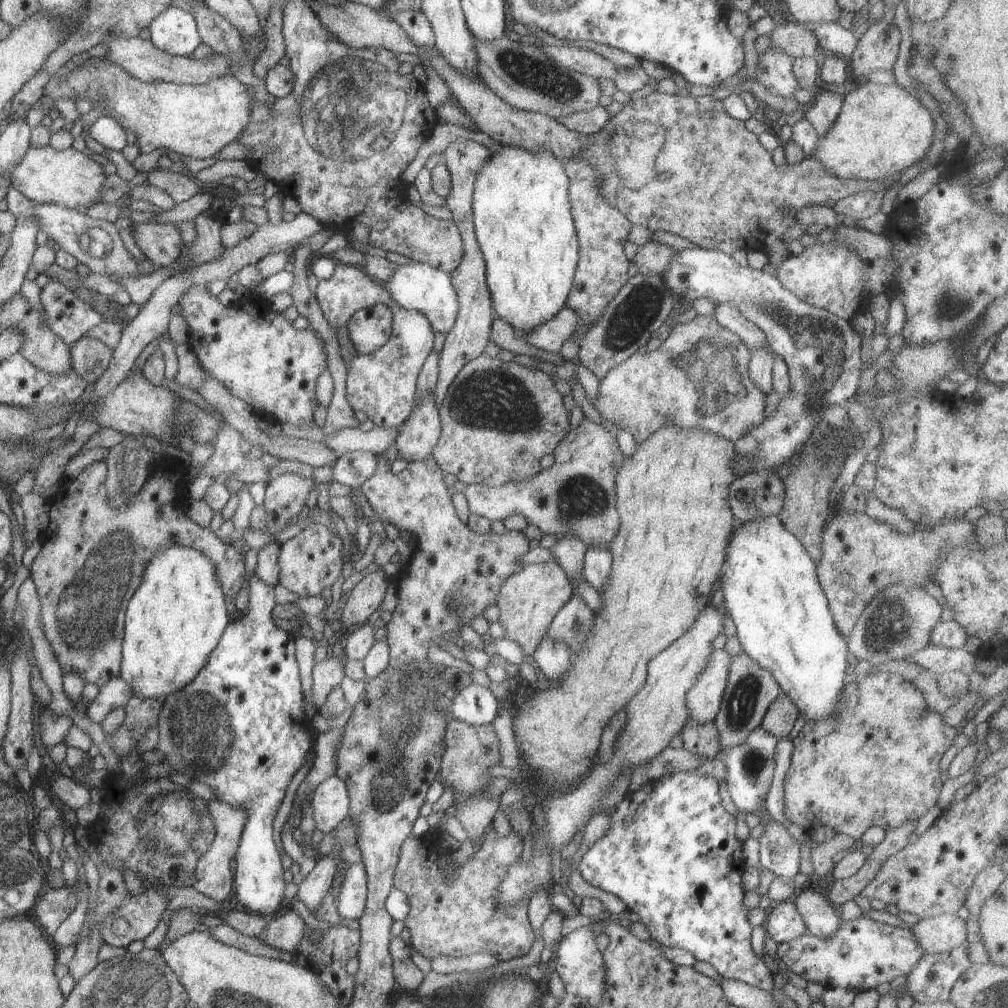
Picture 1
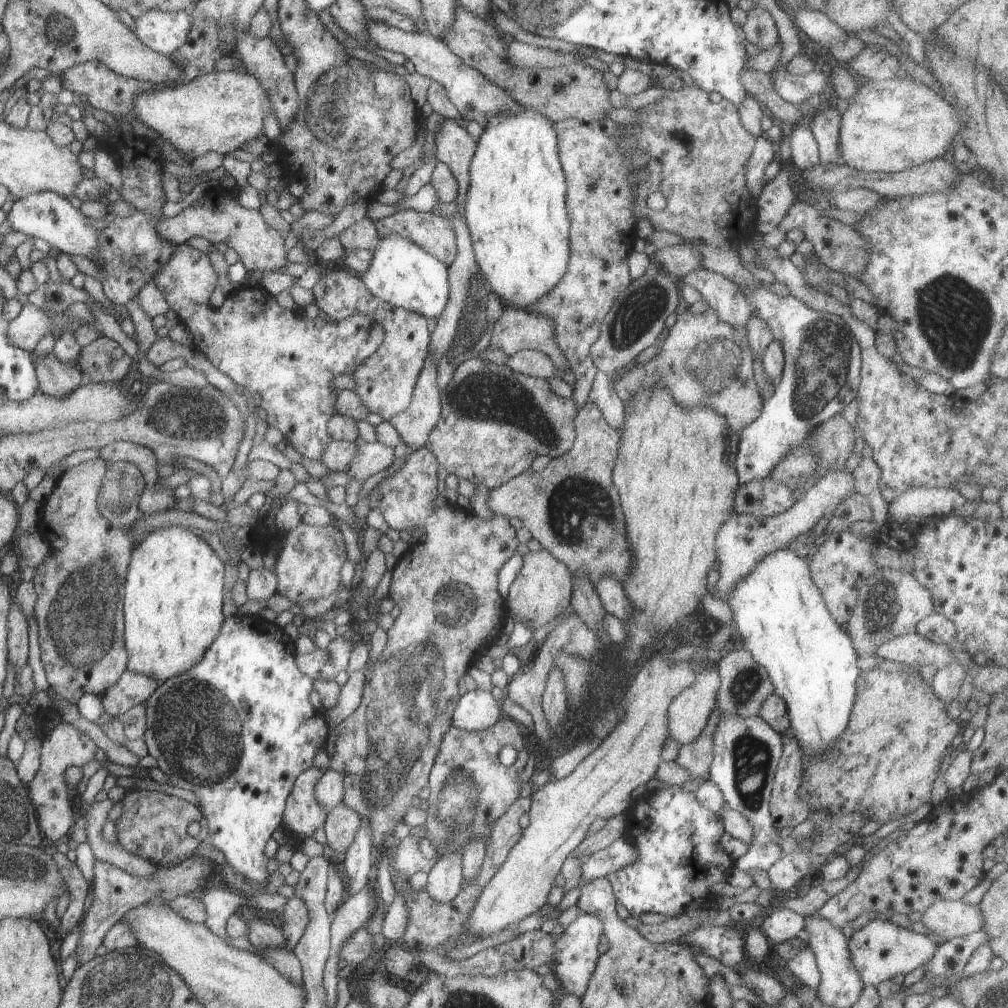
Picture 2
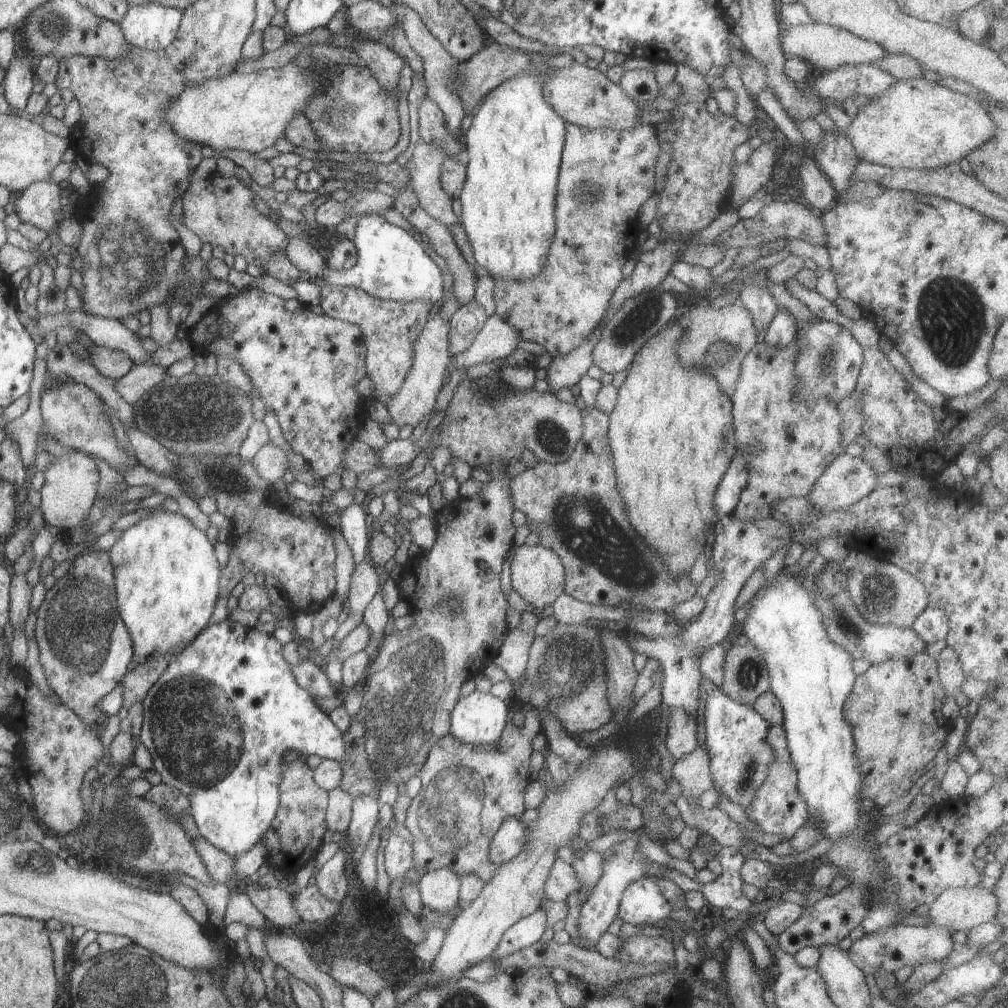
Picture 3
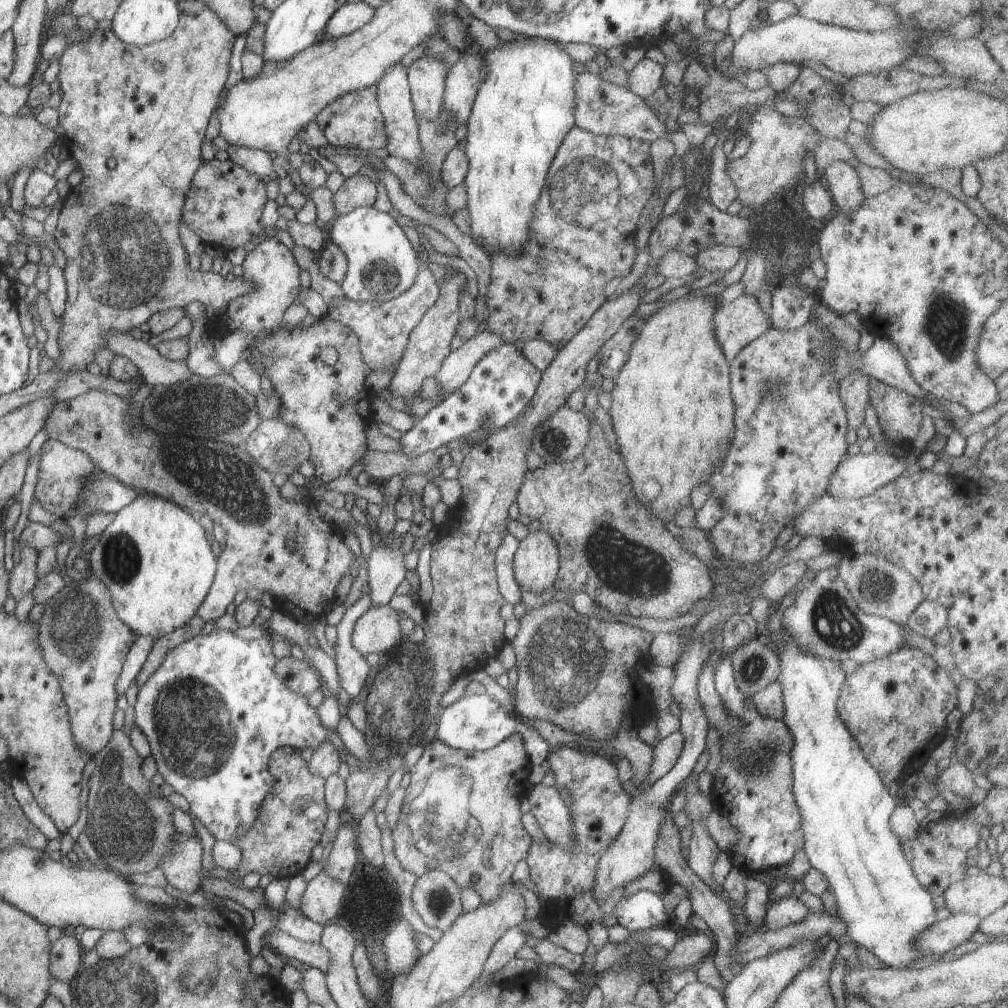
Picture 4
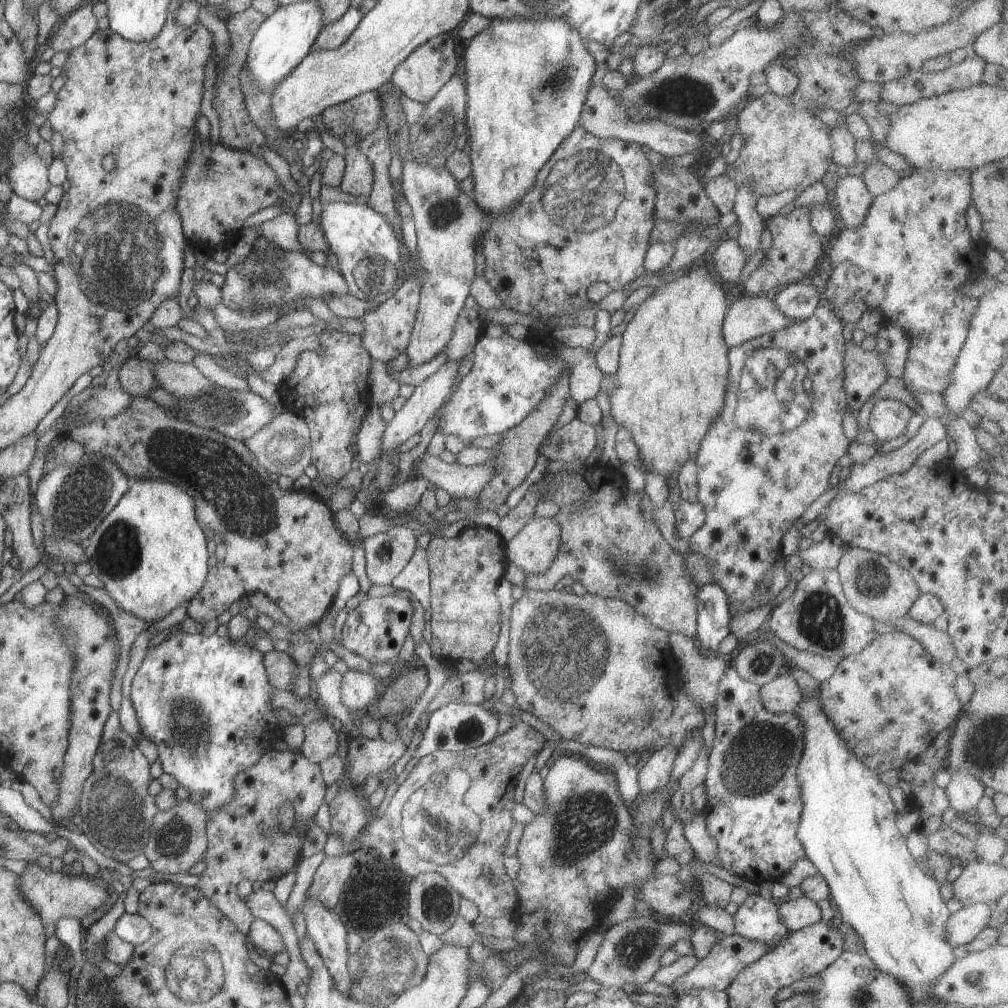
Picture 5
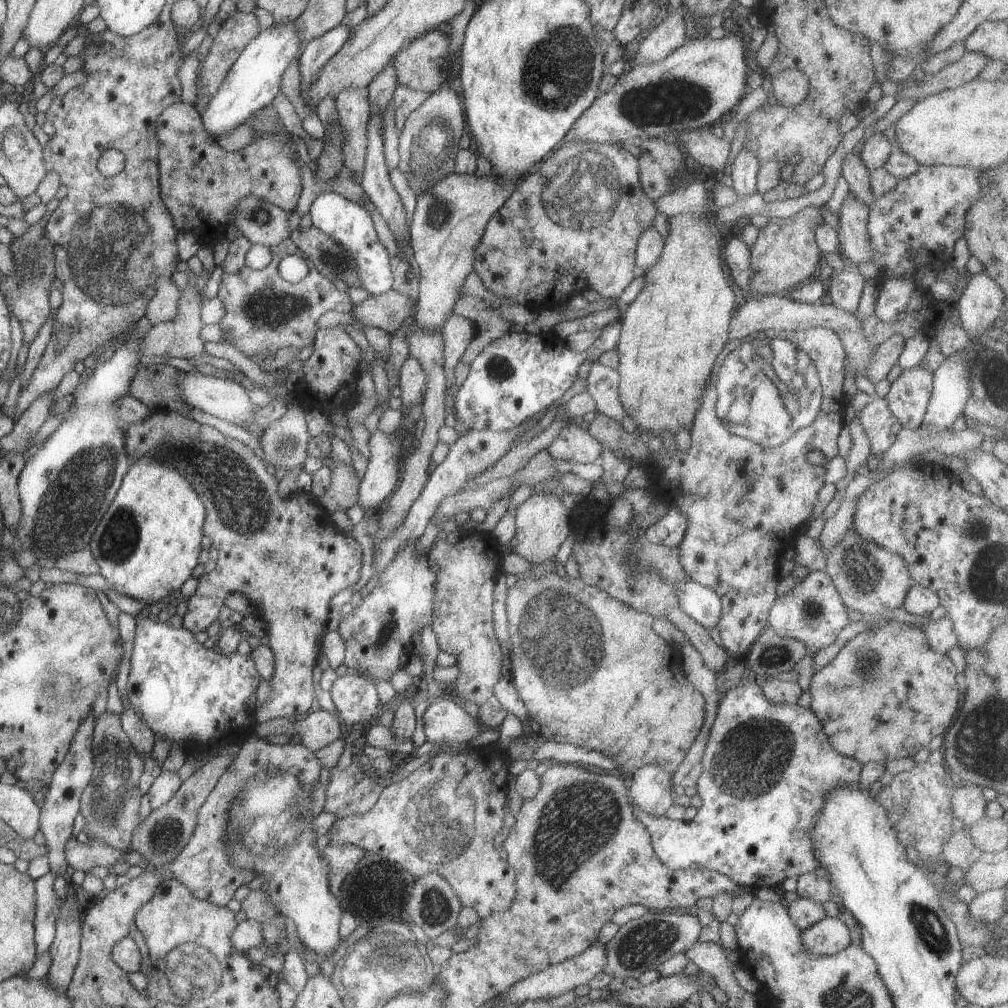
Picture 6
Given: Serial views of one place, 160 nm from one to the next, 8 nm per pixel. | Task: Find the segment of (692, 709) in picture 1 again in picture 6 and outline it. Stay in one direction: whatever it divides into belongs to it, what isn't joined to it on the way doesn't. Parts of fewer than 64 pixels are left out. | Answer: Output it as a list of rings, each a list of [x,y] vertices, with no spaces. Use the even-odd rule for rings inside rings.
[[[650,764],[633,774],[628,798],[642,812],[652,816],[664,816],[673,805],[673,790],[671,775],[660,766]]]

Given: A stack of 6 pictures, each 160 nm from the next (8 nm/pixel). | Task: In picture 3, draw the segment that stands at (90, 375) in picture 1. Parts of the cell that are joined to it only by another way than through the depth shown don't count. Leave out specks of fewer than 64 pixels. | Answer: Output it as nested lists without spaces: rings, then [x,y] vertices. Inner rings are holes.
[[[100,346],[89,348],[88,351],[93,366],[106,378],[118,380],[133,370],[134,362],[124,352]]]

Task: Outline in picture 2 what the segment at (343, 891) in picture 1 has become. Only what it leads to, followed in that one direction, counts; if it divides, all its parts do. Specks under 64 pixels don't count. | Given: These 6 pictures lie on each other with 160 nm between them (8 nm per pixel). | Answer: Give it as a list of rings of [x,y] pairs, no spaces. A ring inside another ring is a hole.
[[[364,820],[354,836],[354,842],[346,850],[344,870],[348,876],[348,895],[354,896],[368,884],[371,878],[374,856],[374,830],[368,820]]]

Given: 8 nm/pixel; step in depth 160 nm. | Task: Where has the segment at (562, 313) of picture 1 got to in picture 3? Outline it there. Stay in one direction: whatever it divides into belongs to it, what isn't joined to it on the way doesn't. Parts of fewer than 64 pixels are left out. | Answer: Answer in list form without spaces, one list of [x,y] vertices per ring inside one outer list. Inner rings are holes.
[[[494,314],[482,326],[482,331],[470,344],[470,348],[452,358],[452,360],[454,359],[454,370],[456,368],[468,369],[480,362],[506,359],[518,349],[520,340],[520,335],[515,328]]]

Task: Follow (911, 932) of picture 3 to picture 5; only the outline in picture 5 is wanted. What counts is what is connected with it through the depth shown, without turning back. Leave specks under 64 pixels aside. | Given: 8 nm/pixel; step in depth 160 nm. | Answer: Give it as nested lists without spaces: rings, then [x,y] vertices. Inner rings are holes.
[[[973,903],[951,914],[946,922],[946,934],[951,946],[968,945],[992,922],[993,905]]]

